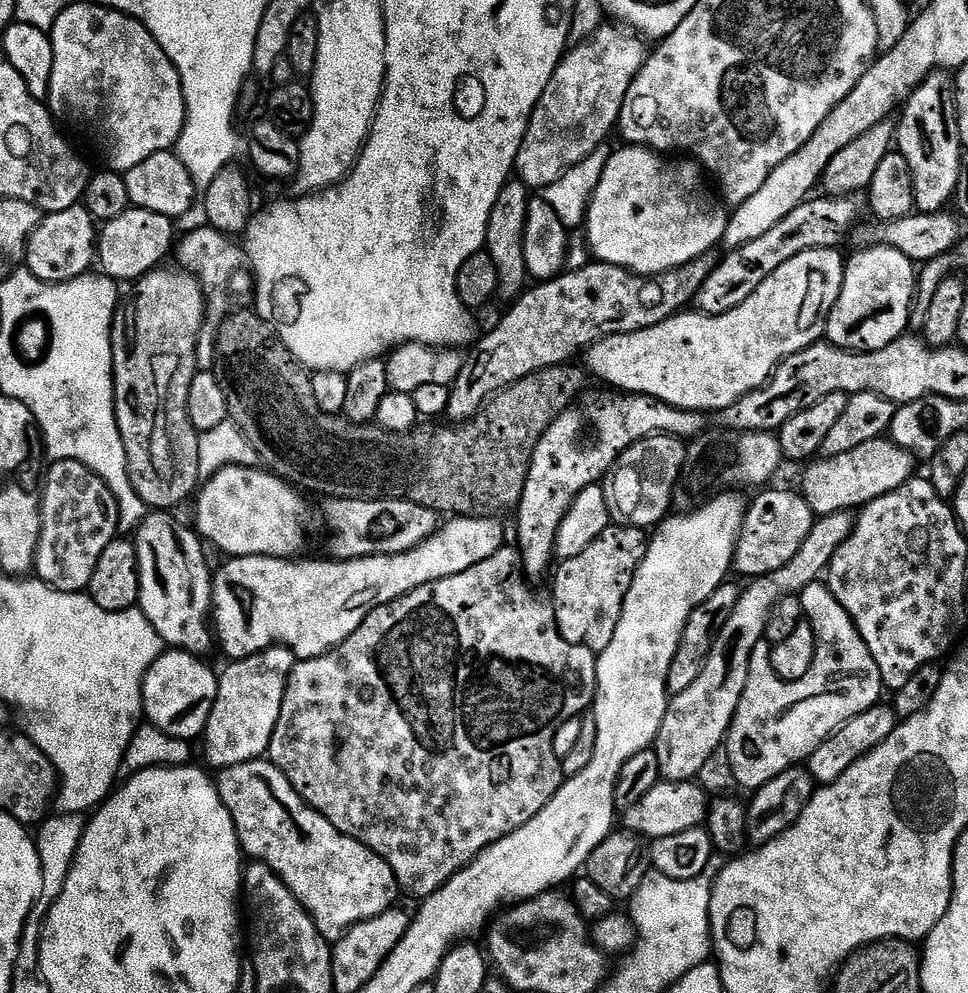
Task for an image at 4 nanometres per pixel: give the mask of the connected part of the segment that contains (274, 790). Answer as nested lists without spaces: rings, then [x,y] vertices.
[[[261,758],[219,769],[218,787],[224,805],[236,823],[241,849],[272,868],[286,887],[304,903],[325,940],[339,940],[355,924],[387,912],[397,903],[398,885],[391,865],[360,840],[342,834],[327,817],[310,807],[294,788],[290,778],[271,760]]]

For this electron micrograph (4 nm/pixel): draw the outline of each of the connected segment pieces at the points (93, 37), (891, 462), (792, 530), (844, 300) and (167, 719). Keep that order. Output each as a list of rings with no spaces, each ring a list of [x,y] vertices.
[[[78,2],[67,8],[54,22],[54,26],[50,29],[50,39],[54,62],[52,63],[46,103],[57,121],[63,122],[65,120],[68,124],[77,124],[80,128],[88,128],[89,134],[96,139],[96,144],[100,147],[105,162],[108,163],[105,165],[111,171],[126,174],[131,168],[138,166],[138,162],[146,162],[146,158],[150,158],[156,152],[169,151],[179,141],[186,118],[186,106],[184,105],[180,75],[174,66],[174,62],[166,54],[166,50],[157,42],[154,34],[144,23],[136,20],[133,16],[128,16],[125,12],[117,12],[115,8],[104,8],[99,2],[93,2],[93,4]]]
[[[891,439],[862,442],[862,446],[846,450],[846,454],[813,459],[805,467],[809,468],[804,472],[802,490],[812,490],[811,502],[820,502],[819,510],[822,510],[822,516],[860,510],[871,500],[893,492],[907,480],[913,479],[912,464],[914,465],[914,457],[906,449],[892,443]]]
[[[769,487],[761,491],[756,501],[744,512],[740,536],[736,539],[736,553],[732,555],[732,568],[747,578],[765,576],[774,570],[782,570],[794,554],[798,554],[806,534],[814,525],[814,513],[799,491],[787,492],[784,488]]]
[[[883,242],[877,244],[877,248],[864,248],[847,257],[842,290],[826,329],[827,343],[837,348],[877,352],[909,331],[908,315],[916,292],[917,265],[899,249]]]
[[[168,650],[152,663],[152,669],[144,675],[144,715],[147,723],[159,728],[161,733],[171,736],[180,742],[189,742],[203,737],[204,728],[208,725],[210,714],[214,710],[214,702],[218,698],[220,676],[212,673],[208,664],[200,661],[199,655],[187,650]]]

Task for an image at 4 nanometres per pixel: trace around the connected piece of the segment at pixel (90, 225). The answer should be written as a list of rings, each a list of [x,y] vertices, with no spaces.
[[[83,206],[49,212],[28,239],[27,271],[48,284],[65,284],[85,275],[98,256],[98,224]]]

